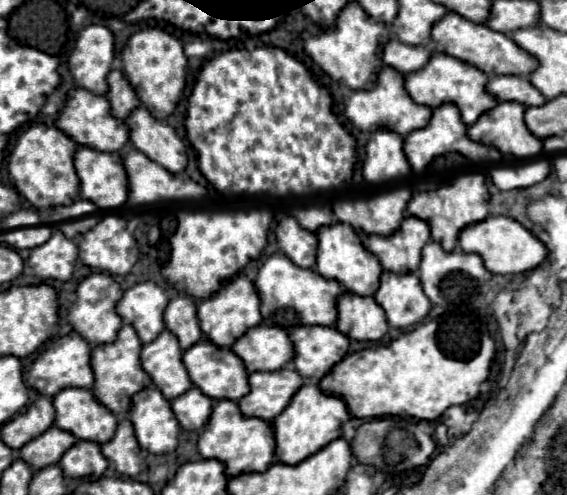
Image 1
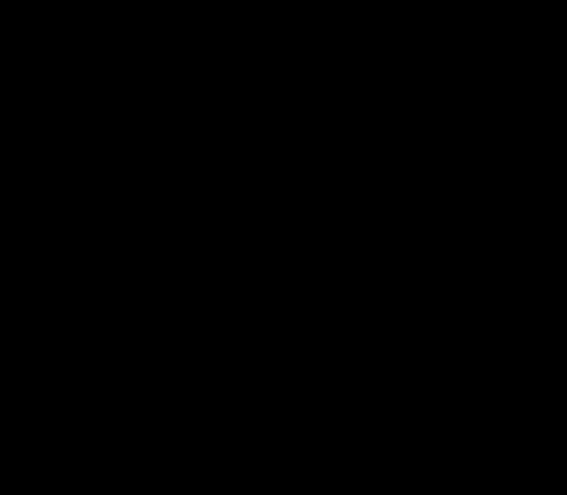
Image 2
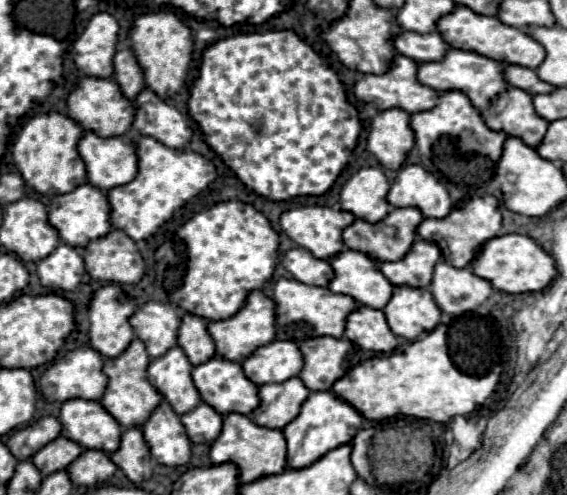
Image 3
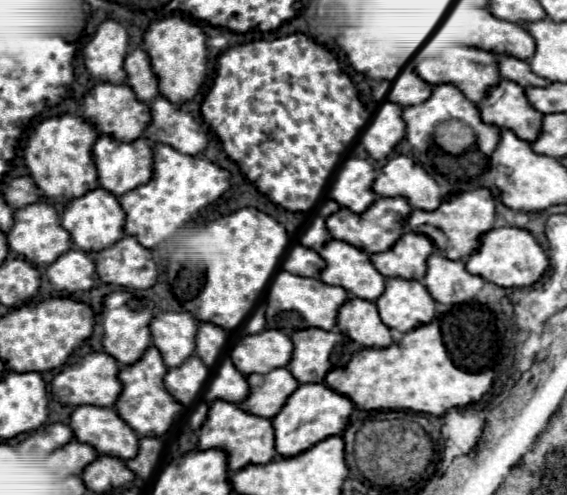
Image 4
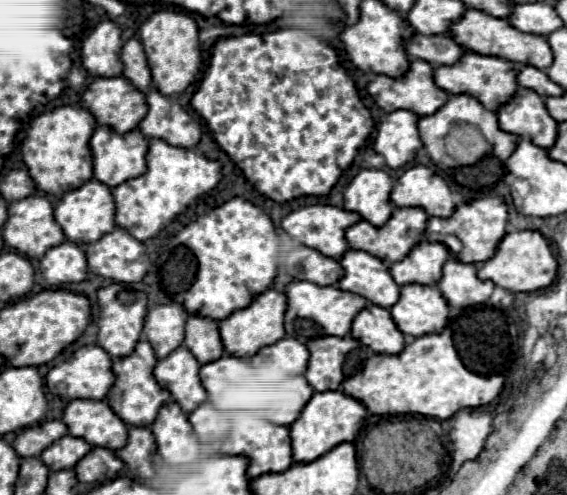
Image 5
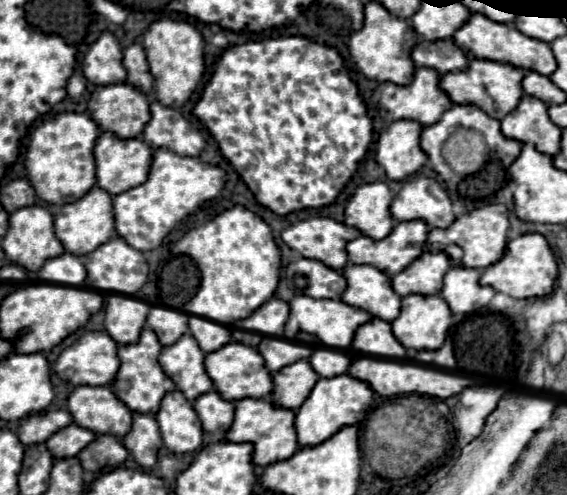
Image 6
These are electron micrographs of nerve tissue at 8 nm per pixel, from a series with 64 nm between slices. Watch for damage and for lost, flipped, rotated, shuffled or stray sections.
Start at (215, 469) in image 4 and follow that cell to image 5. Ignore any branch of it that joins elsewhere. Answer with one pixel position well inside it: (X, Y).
(214, 494)

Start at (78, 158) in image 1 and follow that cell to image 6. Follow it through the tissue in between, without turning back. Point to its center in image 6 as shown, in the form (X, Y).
(121, 164)

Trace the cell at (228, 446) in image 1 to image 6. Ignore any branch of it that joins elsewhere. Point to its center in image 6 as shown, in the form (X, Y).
(270, 428)

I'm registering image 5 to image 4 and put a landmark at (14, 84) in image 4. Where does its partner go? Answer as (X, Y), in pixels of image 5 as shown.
(8, 80)

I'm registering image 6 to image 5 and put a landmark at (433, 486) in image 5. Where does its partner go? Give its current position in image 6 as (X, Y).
(436, 466)

